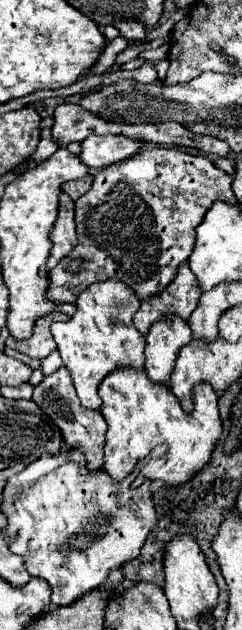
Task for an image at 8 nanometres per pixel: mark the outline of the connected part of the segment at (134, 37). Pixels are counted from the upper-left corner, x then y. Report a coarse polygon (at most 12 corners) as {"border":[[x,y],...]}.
{"border":[[120,21],[118,31],[128,43],[146,43],[146,29],[136,21]]}

